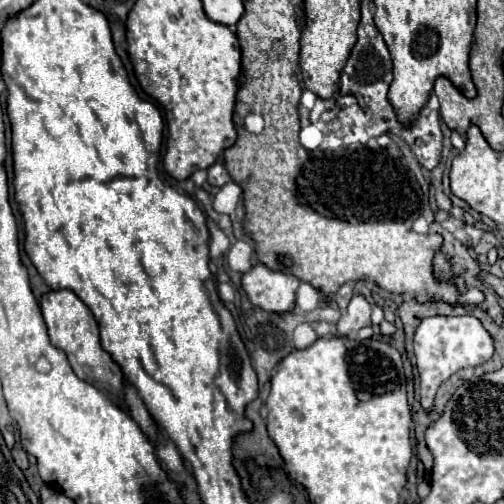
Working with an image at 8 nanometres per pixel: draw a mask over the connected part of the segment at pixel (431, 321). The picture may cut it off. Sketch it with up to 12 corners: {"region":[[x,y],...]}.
{"region":[[474,315],[416,329],[422,385],[482,365],[494,341]]}

